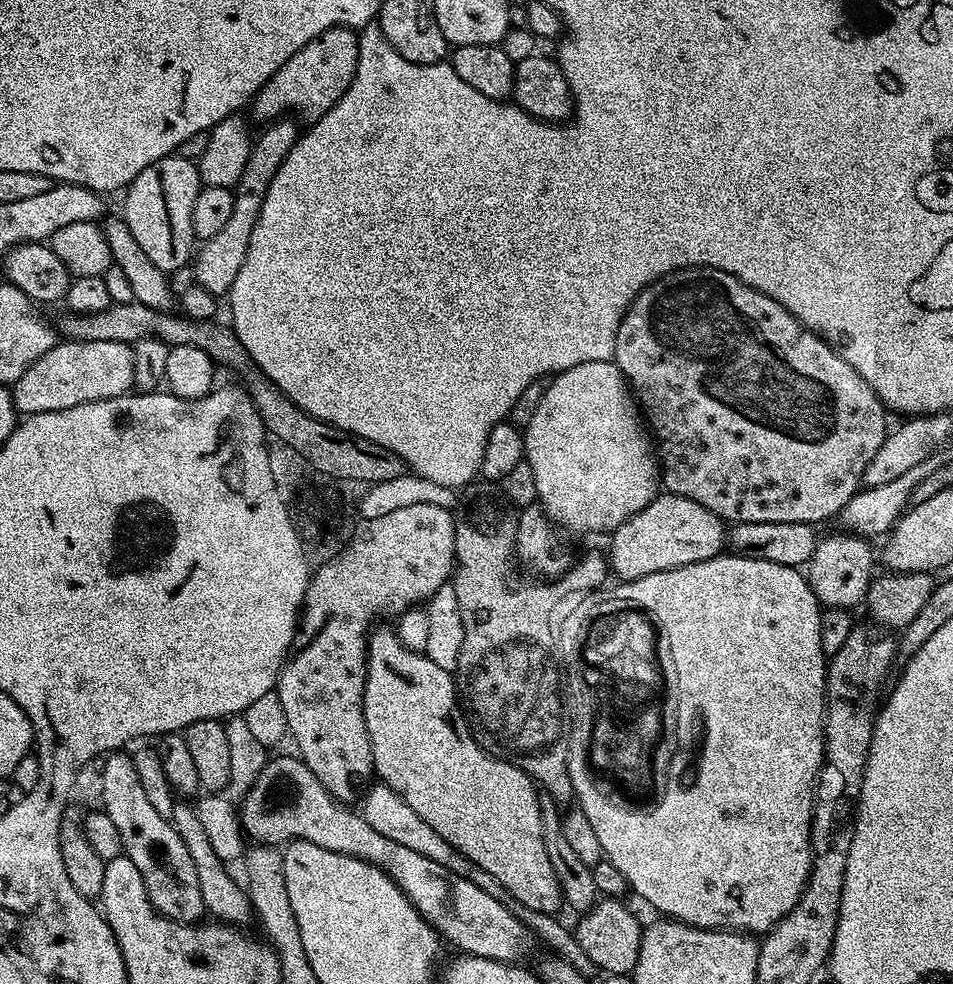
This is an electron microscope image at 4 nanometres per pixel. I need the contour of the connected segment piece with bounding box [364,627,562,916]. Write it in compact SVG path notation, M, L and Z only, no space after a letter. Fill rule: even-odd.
M391 627L378 628L368 638L368 669L364 683L364 717L366 718L366 730L370 734L372 766L375 775L386 787L400 795L406 802L406 806L410 806L410 810L414 810L414 814L418 814L418 818L422 818L422 822L434 826L434 830L438 830L438 834L442 834L442 838L446 838L446 842L450 842L452 848L462 853L475 867L481 868L486 874L493 876L497 885L501 889L505 888L517 900L517 905L541 911L542 914L557 915L560 912L559 908L562 908L560 883L554 874L554 866L550 866L550 858L546 858L546 846L542 843L540 797L533 778L526 775L518 765L503 758L497 758L480 745L479 739L474 735L473 725L462 707L453 673L442 670L442 666L436 665L424 652L411 651L400 641L400 637Z

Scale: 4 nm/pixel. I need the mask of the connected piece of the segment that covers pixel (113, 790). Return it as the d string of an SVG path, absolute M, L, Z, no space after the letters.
M117 750L103 761L104 769L100 772L100 800L102 811L110 814L114 827L122 838L123 855L138 866L146 894L157 913L177 920L180 924L194 924L205 919L206 913L202 902L202 889L198 887L198 873L194 870L194 861L186 850L186 842L178 838L171 820L162 818L146 798L146 789L134 770L134 762L127 751Z

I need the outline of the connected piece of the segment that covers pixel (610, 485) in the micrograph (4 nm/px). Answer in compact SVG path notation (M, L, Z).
M612 360L570 366L570 370L555 373L546 385L534 418L523 429L524 460L534 474L538 503L553 524L569 533L611 533L656 499L662 488L654 440L638 401Z

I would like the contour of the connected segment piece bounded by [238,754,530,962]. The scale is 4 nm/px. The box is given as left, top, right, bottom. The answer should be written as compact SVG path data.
M273 755L252 789L243 793L244 805L241 803L238 811L240 826L249 841L260 846L280 846L293 840L309 840L314 846L322 846L322 850L356 856L385 872L403 890L422 919L447 943L449 940L454 947L469 952L472 958L519 961L530 933L519 915L499 900L499 895L482 890L470 879L458 878L455 872L418 854L418 850L410 850L410 846L378 834L359 811L351 812L347 803L330 795L299 755L291 755Z

